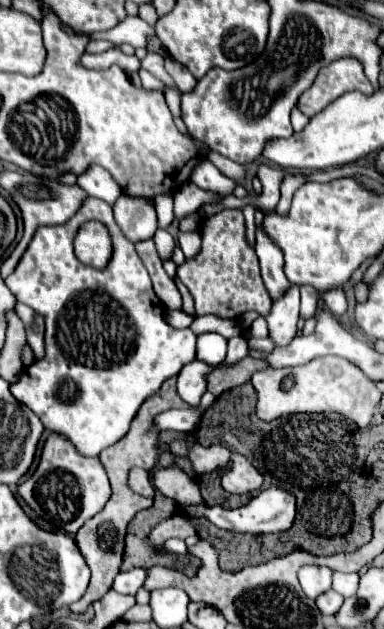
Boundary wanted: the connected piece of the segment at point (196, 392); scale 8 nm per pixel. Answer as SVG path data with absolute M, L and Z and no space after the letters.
M194 360L182 368L182 372L178 374L176 392L186 404L196 406L200 402L202 394L206 392L206 374L210 370L214 370L214 368L208 364L202 364L198 360Z

